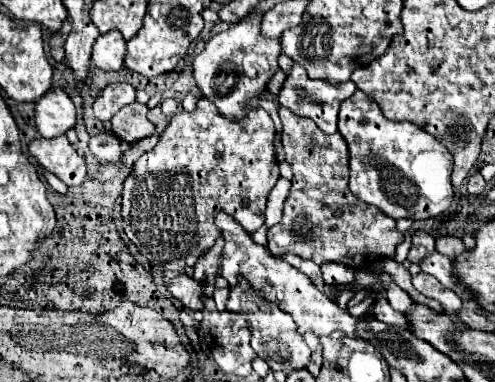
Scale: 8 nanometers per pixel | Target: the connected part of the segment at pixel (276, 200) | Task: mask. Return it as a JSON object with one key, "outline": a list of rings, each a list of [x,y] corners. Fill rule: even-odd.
{"outline":[[[279,178],[277,184],[273,186],[273,190],[267,196],[267,210],[265,210],[265,224],[267,228],[275,226],[281,220],[281,212],[283,212],[283,202],[289,194],[291,182],[285,178]]]}

